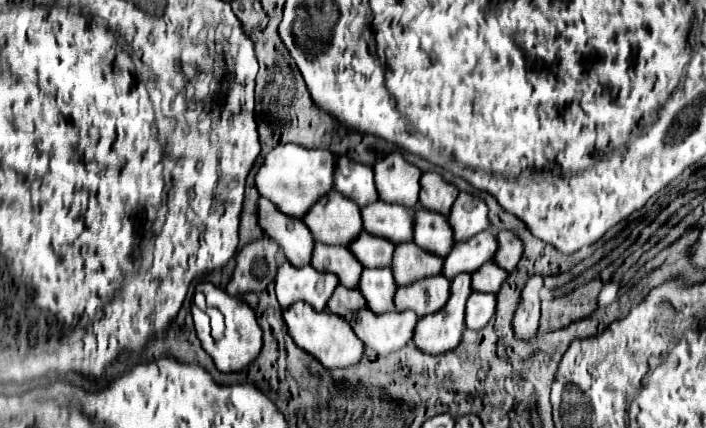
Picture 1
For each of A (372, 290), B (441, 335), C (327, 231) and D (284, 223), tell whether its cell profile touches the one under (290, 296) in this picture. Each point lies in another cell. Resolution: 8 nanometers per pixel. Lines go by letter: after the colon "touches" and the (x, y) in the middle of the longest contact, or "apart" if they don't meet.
A: apart
B: apart
C: apart
D: touches (295, 265)

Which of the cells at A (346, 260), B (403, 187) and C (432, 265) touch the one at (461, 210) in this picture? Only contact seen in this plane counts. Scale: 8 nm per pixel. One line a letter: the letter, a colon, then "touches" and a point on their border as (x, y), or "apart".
A: apart
B: apart
C: apart

